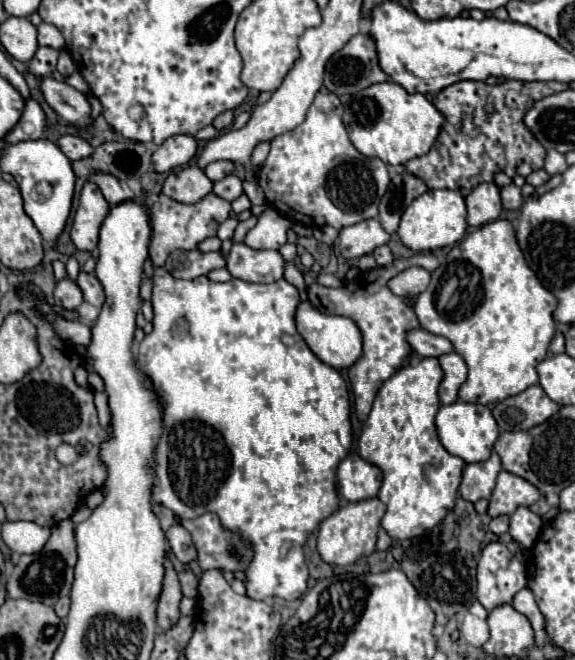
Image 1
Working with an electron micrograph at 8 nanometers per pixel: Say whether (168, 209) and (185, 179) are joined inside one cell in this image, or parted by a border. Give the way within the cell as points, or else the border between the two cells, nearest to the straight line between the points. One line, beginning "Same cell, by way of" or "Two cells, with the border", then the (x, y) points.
Two cells, with the border (161, 193), (164, 193), (180, 204), (198, 204), (202, 198), (212, 193)

